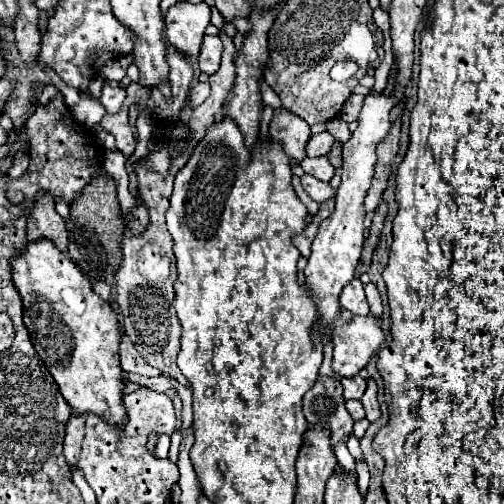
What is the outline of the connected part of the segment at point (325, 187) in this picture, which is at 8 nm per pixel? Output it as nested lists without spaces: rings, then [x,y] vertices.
[[[303,175],[301,177],[301,185],[305,189],[305,193],[313,199],[313,201],[327,201],[335,195],[335,191],[331,189],[329,183],[325,181],[319,181],[317,177],[309,177],[309,175]]]

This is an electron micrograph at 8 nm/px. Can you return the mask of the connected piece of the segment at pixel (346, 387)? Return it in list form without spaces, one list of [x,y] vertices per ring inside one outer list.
[[[357,375],[357,377],[341,377],[339,381],[343,385],[343,391],[345,391],[347,399],[361,399],[363,397],[363,393],[365,393],[365,379],[361,375]]]

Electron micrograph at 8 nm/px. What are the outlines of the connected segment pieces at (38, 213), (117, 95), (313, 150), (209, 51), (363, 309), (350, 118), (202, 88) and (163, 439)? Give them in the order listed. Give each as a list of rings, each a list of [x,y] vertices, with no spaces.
[[[39,193],[33,201],[31,215],[27,219],[27,239],[39,237],[51,239],[61,251],[67,251],[67,229],[63,217],[55,211],[55,201],[49,193]]]
[[[105,85],[99,101],[107,109],[107,113],[117,113],[121,109],[123,101],[125,101],[125,89],[123,87],[109,87],[109,85]]]
[[[323,131],[321,135],[311,135],[311,139],[307,141],[305,153],[307,153],[307,157],[321,157],[321,155],[327,155],[329,149],[333,147],[333,143],[335,143],[335,139],[333,139],[333,135],[327,133],[327,131]]]
[[[205,35],[199,57],[197,57],[199,69],[209,73],[209,75],[215,73],[219,69],[219,63],[221,63],[221,51],[223,51],[221,39],[217,35]]]
[[[359,279],[351,281],[349,285],[345,285],[343,293],[341,293],[341,307],[355,313],[355,315],[367,315],[369,313],[369,305],[365,299],[365,291],[363,291],[363,283]]]
[[[351,95],[345,105],[343,105],[343,111],[341,111],[341,117],[347,121],[347,123],[353,123],[359,115],[359,109],[361,109],[361,101],[363,101],[363,95]]]
[[[197,83],[195,87],[191,87],[191,105],[193,107],[197,107],[197,105],[201,105],[207,97],[209,97],[209,91],[211,91],[211,87],[209,87],[209,83]]]
[[[160,434],[156,447],[155,447],[155,454],[158,458],[165,459],[169,453],[170,447],[170,436],[167,434]]]

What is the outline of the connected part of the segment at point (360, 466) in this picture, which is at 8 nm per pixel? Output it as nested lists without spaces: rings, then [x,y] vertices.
[[[356,460],[355,463],[358,475],[359,489],[361,489],[361,493],[366,496],[370,481],[368,465],[364,460]]]

